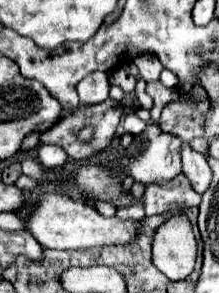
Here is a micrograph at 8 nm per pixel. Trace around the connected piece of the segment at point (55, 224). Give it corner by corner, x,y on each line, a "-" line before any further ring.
58,191
46,193
46,197
34,205
32,217
26,223
26,229
34,235
34,239
50,249
88,249
88,247
104,247
104,245
128,245
138,237
140,227
142,221
102,217
94,209
94,205
74,201

